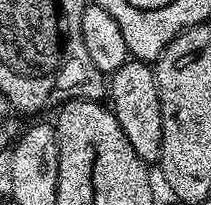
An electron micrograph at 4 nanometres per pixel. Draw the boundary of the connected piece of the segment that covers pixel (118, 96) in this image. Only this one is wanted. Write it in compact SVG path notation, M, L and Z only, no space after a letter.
M129 58L116 72L111 73L106 84L106 96L112 113L118 118L118 126L122 126L130 146L134 146L134 154L138 154L145 164L155 165L162 150L162 110L153 65Z

